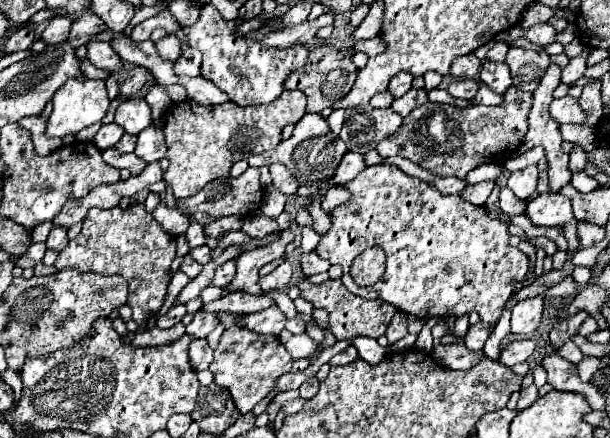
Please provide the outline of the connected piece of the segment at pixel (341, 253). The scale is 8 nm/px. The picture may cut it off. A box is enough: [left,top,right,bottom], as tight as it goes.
[316,163,528,323]

